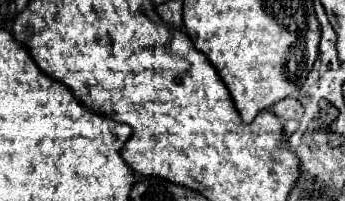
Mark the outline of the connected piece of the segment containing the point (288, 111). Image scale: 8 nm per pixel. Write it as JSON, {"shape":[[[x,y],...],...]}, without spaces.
{"shape":[[[287,98],[287,100],[281,100],[279,104],[275,104],[273,108],[271,108],[279,118],[285,118],[285,120],[301,120],[301,116],[303,116],[303,106],[301,106],[301,102],[299,100],[295,100],[295,98]]]}

